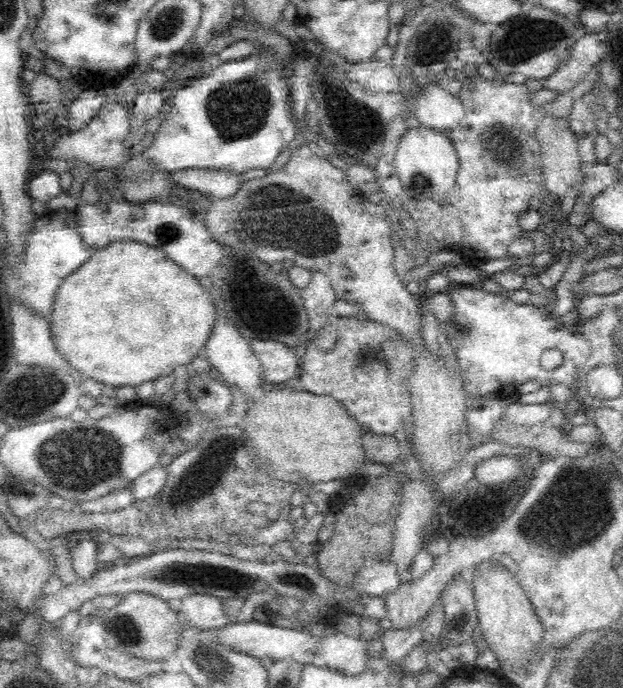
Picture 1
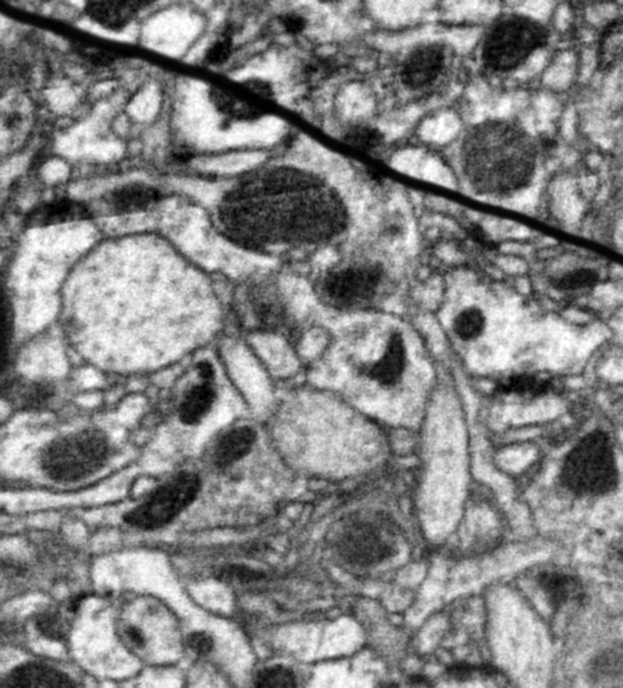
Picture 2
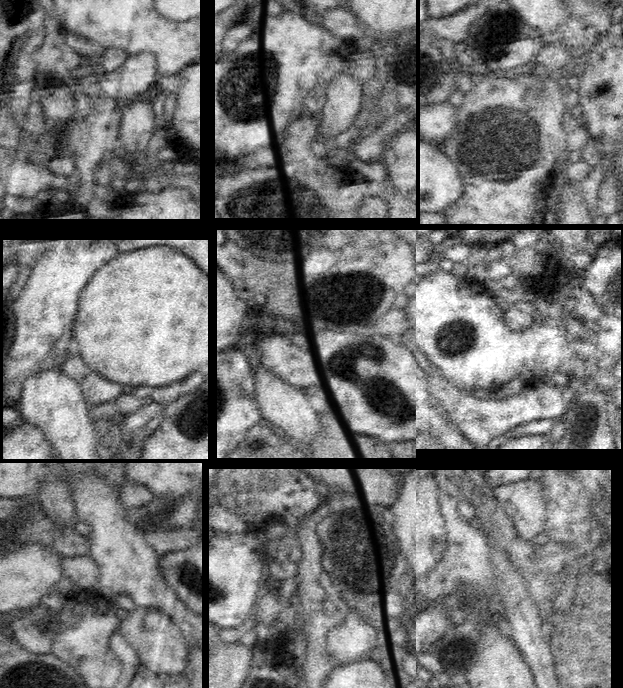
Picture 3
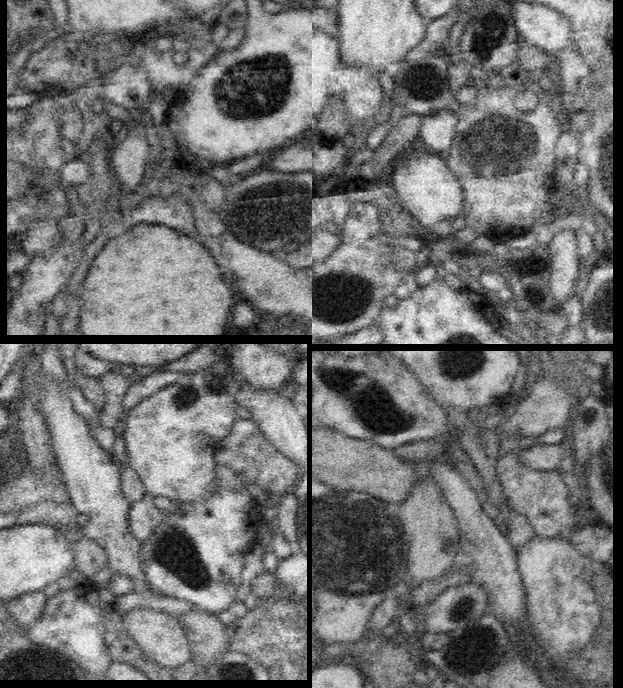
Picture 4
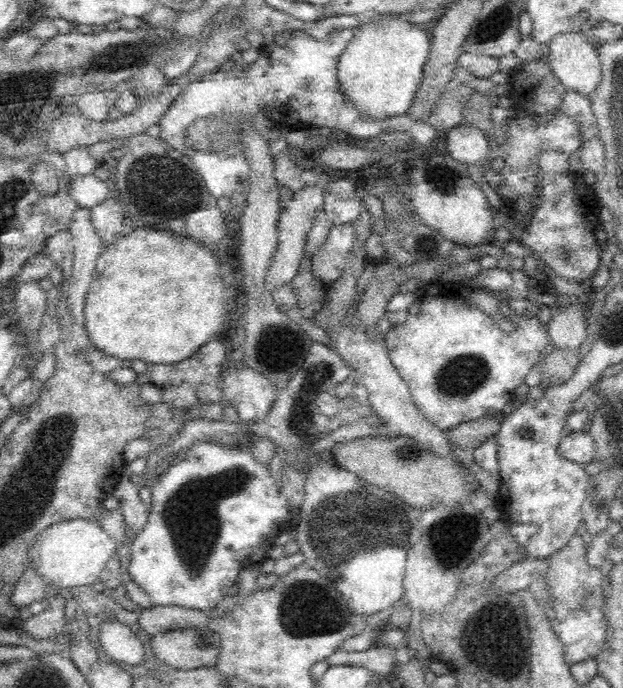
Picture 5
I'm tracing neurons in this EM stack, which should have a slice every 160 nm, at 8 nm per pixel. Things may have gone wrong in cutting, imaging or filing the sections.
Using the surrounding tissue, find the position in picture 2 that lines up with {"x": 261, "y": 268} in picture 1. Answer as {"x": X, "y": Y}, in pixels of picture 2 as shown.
{"x": 265, "y": 258}

